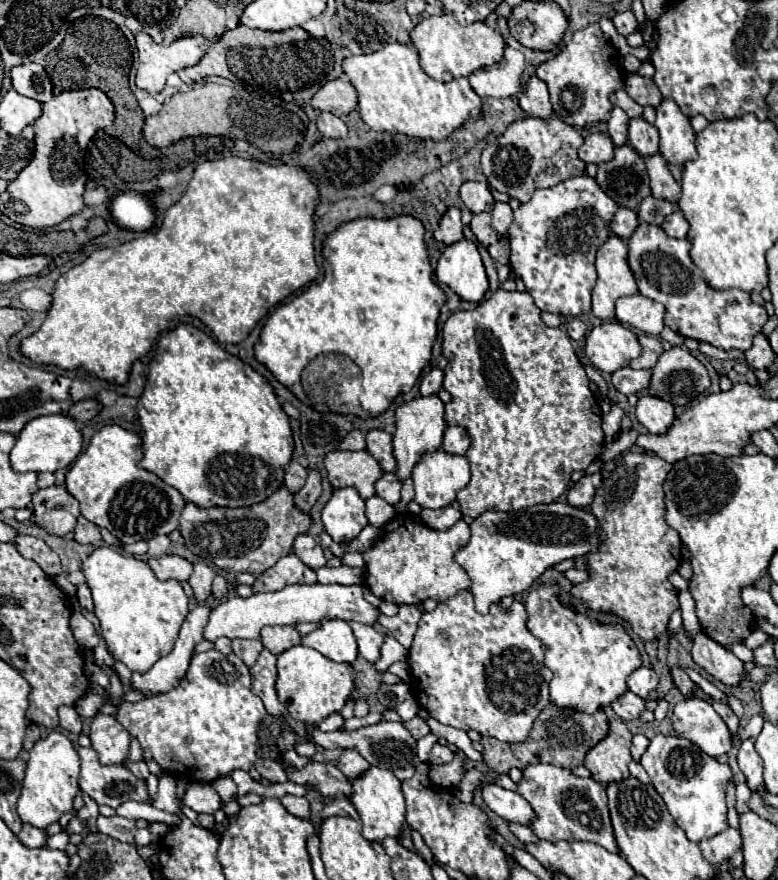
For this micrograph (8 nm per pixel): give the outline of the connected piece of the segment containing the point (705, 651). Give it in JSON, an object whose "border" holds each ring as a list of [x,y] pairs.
{"border":[[[699,632],[693,638],[693,648],[691,648],[693,660],[705,668],[715,680],[727,684],[727,686],[737,686],[743,674],[743,662],[727,652],[721,644],[713,642],[707,634]]]}

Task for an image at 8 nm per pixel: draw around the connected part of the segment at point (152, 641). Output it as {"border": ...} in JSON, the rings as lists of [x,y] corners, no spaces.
{"border":[[[109,546],[95,548],[87,560],[81,566],[87,586],[93,594],[95,602],[95,616],[101,622],[101,634],[107,642],[109,652],[121,660],[129,670],[133,672],[145,672],[149,666],[153,666],[159,658],[169,654],[173,650],[173,644],[177,640],[177,634],[181,630],[181,624],[189,612],[187,596],[177,580],[159,580],[149,564],[145,560],[139,560],[135,556],[125,556]]]}

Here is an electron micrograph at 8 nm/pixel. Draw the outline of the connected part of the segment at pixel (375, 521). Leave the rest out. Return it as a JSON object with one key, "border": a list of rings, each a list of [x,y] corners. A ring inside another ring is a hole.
{"border":[[[379,496],[367,500],[367,520],[375,528],[383,528],[395,516],[395,508]]]}

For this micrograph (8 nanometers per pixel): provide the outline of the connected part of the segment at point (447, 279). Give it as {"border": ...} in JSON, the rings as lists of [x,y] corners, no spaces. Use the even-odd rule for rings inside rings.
{"border":[[[463,238],[461,242],[449,244],[437,264],[437,278],[447,284],[461,300],[481,302],[489,290],[485,266],[477,244]]]}

